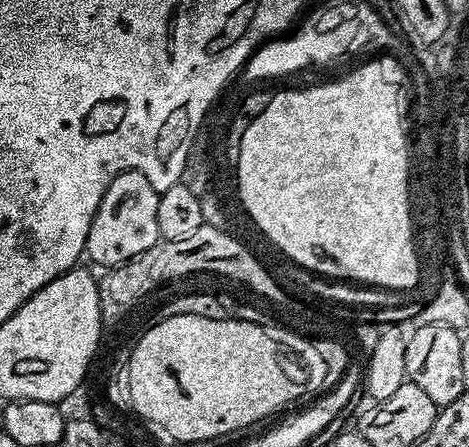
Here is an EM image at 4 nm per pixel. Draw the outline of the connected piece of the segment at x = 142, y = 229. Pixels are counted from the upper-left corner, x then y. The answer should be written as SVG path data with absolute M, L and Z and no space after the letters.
M125 171L116 176L112 185L108 185L108 189L96 209L96 217L88 229L85 250L88 259L90 255L91 261L99 263L102 269L118 268L136 257L137 254L144 253L145 250L156 246L159 243L158 230L156 229L156 205L159 194L159 191L148 181L148 177L144 177L144 173Z

